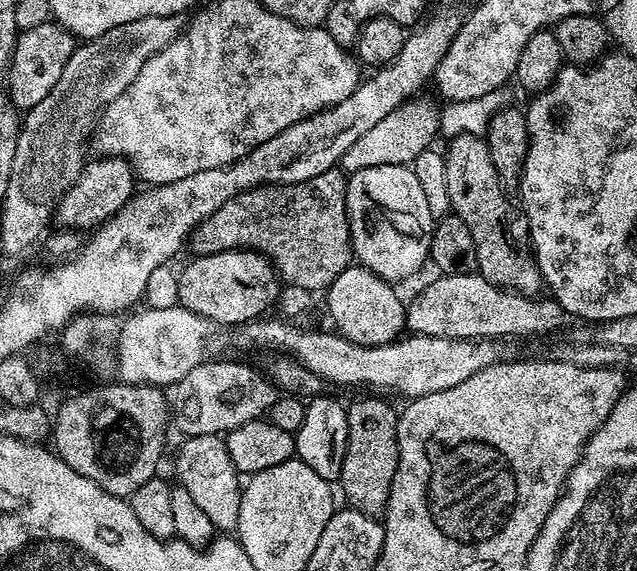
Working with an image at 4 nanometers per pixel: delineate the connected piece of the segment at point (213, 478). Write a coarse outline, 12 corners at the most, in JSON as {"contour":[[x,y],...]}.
{"contour":[[186,437],[176,480],[214,529],[238,524],[241,476],[224,437]]}

